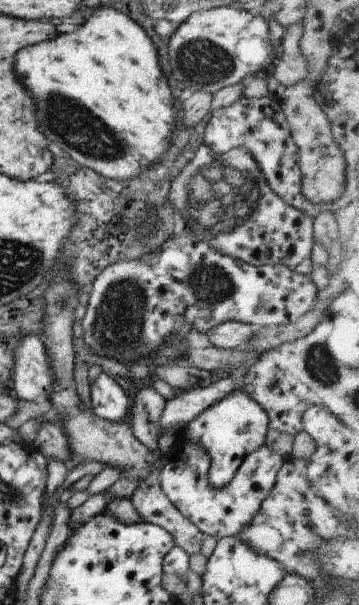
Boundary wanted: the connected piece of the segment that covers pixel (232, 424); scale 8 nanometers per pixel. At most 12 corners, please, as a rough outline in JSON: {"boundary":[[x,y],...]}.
{"boundary":[[233,390],[187,425],[224,488],[265,445],[266,410]]}

